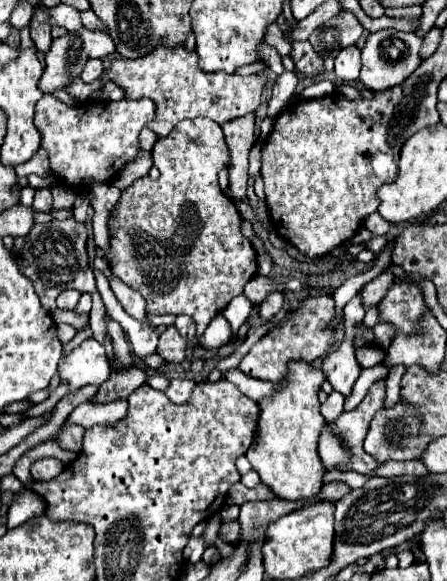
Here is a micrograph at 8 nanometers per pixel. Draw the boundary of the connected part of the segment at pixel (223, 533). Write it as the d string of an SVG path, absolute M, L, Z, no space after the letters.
M230 521L230 523L222 523L220 529L220 539L228 541L228 543L236 543L240 537L240 523L238 521Z

